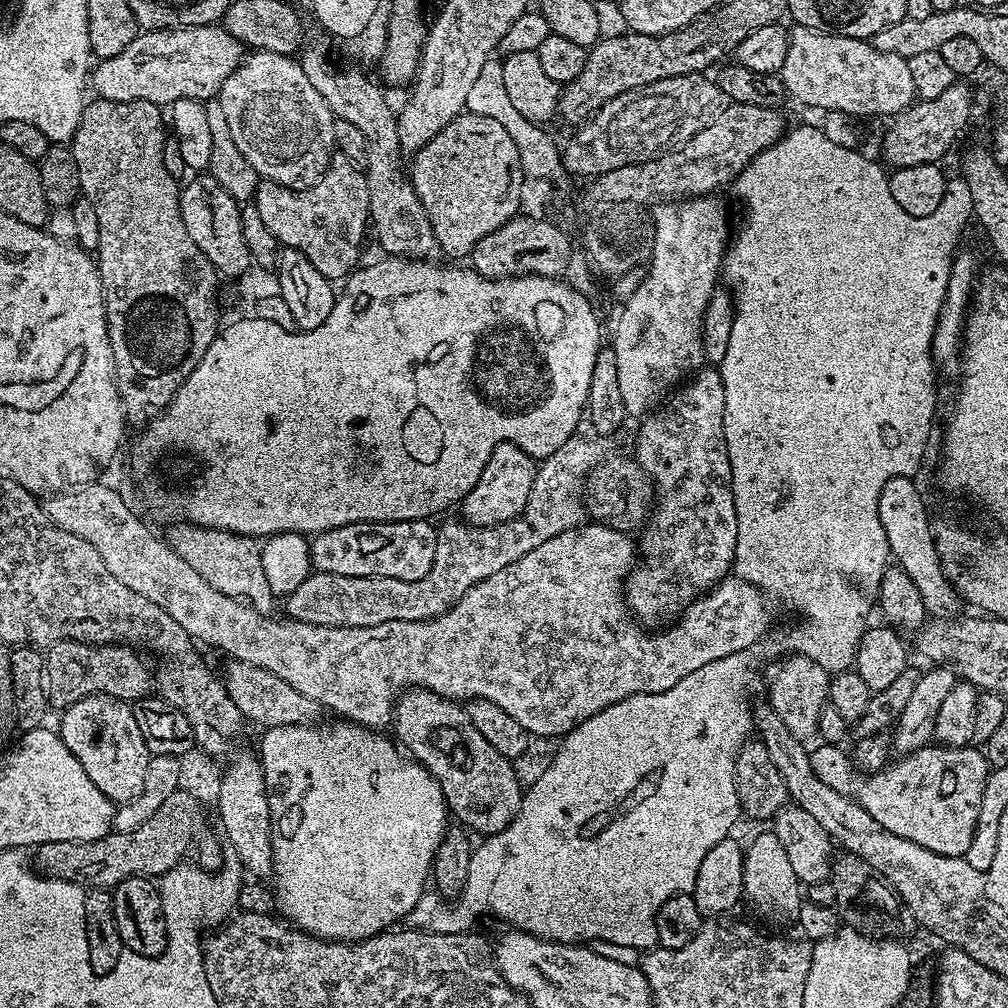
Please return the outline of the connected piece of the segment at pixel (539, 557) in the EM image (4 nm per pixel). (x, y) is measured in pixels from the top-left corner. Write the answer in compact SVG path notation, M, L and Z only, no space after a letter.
M93 482L75 490L64 490L59 494L49 495L46 500L48 517L62 530L70 530L70 534L78 534L78 538L86 538L86 542L90 542L90 546L94 546L94 550L98 550L98 554L102 554L102 562L106 562L106 570L110 570L110 574L114 574L114 578L118 578L118 582L130 586L130 590L135 590L137 594L143 594L145 598L150 598L150 602L162 606L162 610L166 610L166 614L170 614L170 618L174 618L174 622L178 622L178 626L182 626L182 630L186 630L186 634L190 634L193 641L199 642L201 645L203 645L202 643L209 644L210 647L225 652L225 657L241 660L243 664L262 666L266 670L270 670L270 674L278 674L278 678L282 678L282 682L290 682L290 686L298 690L298 693L312 699L321 709L329 708L330 711L337 712L335 714L337 717L354 724L361 724L364 728L387 729L392 722L392 708L396 705L398 693L409 688L425 688L434 694L444 696L445 699L455 702L469 702L476 698L488 699L490 702L494 702L495 705L500 706L506 714L510 714L510 717L525 728L530 737L556 736L555 738L563 738L582 722L586 722L586 718L606 710L606 706L614 706L614 702L622 702L634 694L658 694L662 690L670 690L670 686L674 686L674 682L682 682L682 678L686 678L686 674L694 674L694 670L702 670L702 666L706 666L706 662L718 662L718 658L728 658L730 654L755 649L755 644L767 634L768 623L772 620L771 614L768 613L769 597L765 596L759 588L755 588L750 582L741 580L739 576L732 574L721 580L719 584L715 584L713 588L709 588L707 592L697 596L684 609L681 616L675 622L668 624L663 630L649 630L641 626L630 615L628 605L624 602L624 578L634 567L634 561L638 556L637 545L629 533L619 532L610 526L595 522L585 522L578 528L571 528L562 534L554 534L554 538L542 542L542 546L534 546L534 550L530 550L530 554L522 554L522 558L518 558L518 562L510 562L510 566L502 566L502 570L498 570L498 574L490 574L490 578L482 578L482 582L470 586L470 590L466 590L466 594L462 594L462 598L458 598L458 602L453 608L448 609L441 616L435 616L429 620L382 622L378 626L362 626L361 628L314 626L310 622L302 622L291 618L279 620L279 615L262 613L243 600L236 600L232 596L222 594L222 590L214 590L214 586L210 586L210 582L204 581L187 562L182 562L182 558L178 558L178 554L174 554L174 550L168 545L167 539L160 537L159 540L132 513L131 506L114 489L107 488L106 485L100 483Z

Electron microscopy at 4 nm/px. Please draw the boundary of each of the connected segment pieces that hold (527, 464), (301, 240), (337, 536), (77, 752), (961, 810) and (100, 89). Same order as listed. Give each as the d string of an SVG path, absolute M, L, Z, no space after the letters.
M502 442L490 454L478 482L466 494L462 501L463 519L469 524L483 526L485 524L501 524L513 520L515 516L523 516L526 498L530 498L530 490L534 486L537 461L532 459L526 450L517 444Z
M338 150L333 151L328 168L309 188L287 188L273 180L261 179L260 185L256 187L254 203L258 206L262 223L270 229L270 234L274 234L277 242L283 247L306 254L314 270L318 270L318 274L322 274L327 280L343 281L357 267L356 259L364 244L364 231L368 232L370 228L368 177Z
M395 520L394 522L370 522L369 524L347 524L338 526L334 530L317 532L311 537L308 549L312 559L312 567L315 571L326 574L342 574L343 576L381 576L382 578L398 578L399 580L417 580L426 578L430 574L430 566L434 566L434 550L436 549L436 528L428 520Z
M87 696L63 709L58 725L62 742L66 742L66 750L82 762L82 770L90 774L90 782L106 794L117 805L126 803L142 790L150 753L146 746L146 738L142 738L142 730L138 730L138 722L134 722L132 704L123 700L115 700L113 696Z
M823 742L817 743L817 748L814 747L811 749L810 752L810 766L814 770L814 774L818 774L818 778L822 778L822 782L826 782L833 788L834 790L838 790L842 795L846 797L851 797L851 799L855 800L857 804L861 804L864 809L869 812L869 814L874 818L874 822L882 822L882 826L886 826L886 830L890 830L890 834L898 834L898 838L906 838L910 842L918 842L918 846L926 846L926 850L934 850L934 854L942 854L943 856L962 856L967 857L968 851L970 850L970 842L974 838L974 826L978 826L978 810L982 806L982 790L986 790L986 782L988 781L988 773L990 771L990 765L988 763L988 757L984 755L983 751L979 747L976 746L965 746L962 748L950 748L947 746L929 746L927 748L918 748L914 752L909 752L907 754L901 755L899 757L900 760L897 762L897 764L889 763L887 766L880 769L879 772L873 772L871 774L854 774L854 765L852 762L851 755L848 755L844 753L844 756L842 753L840 753L840 750L838 750L837 745L835 744L826 744Z
M216 24L144 30L122 54L100 60L97 68L91 69L90 88L99 99L114 102L141 100L161 106L175 105L177 100L207 102L219 97L222 82L234 74L245 55L245 45Z

